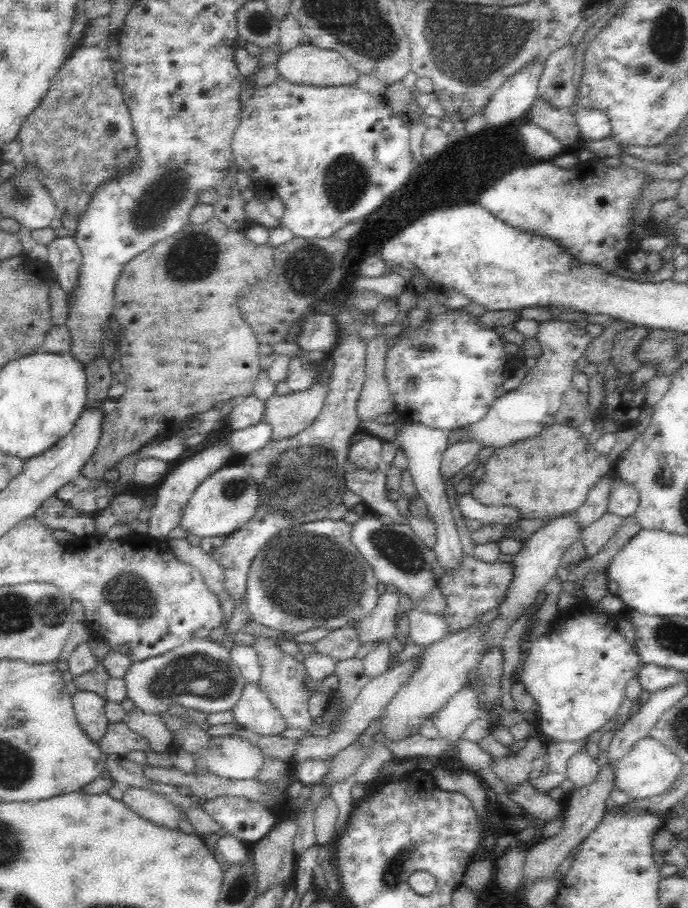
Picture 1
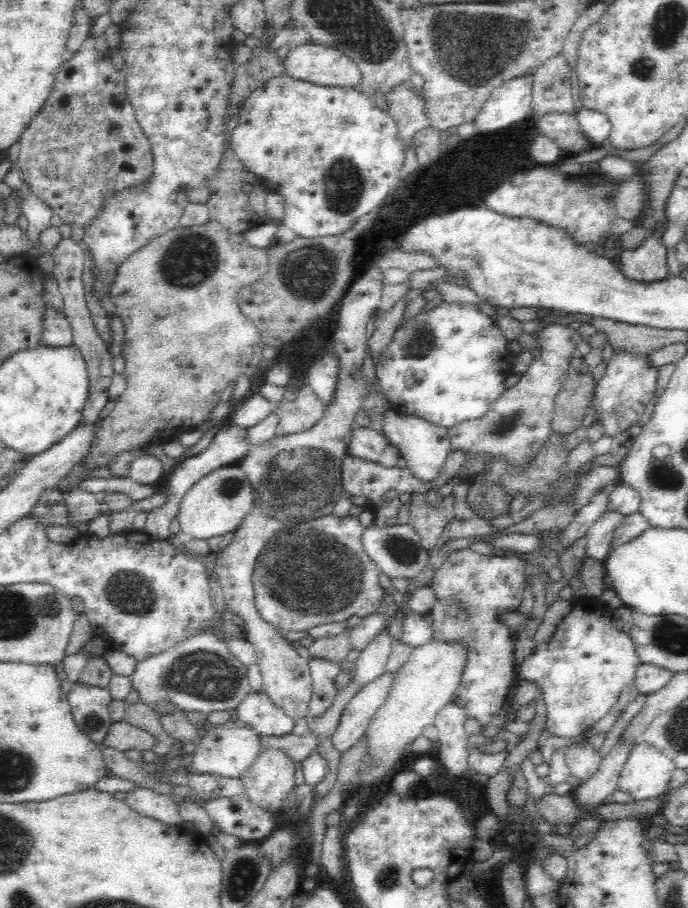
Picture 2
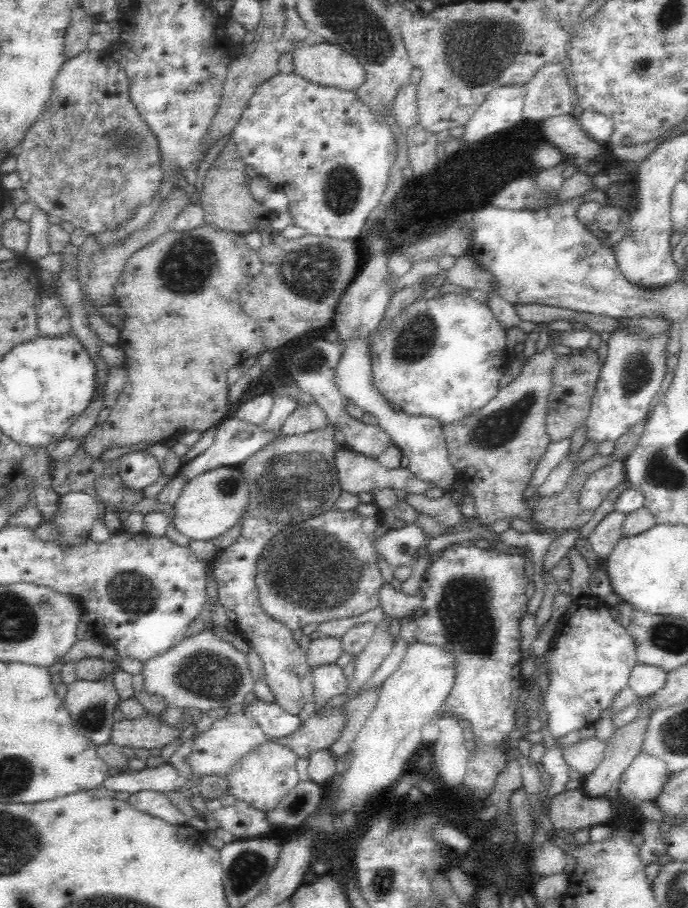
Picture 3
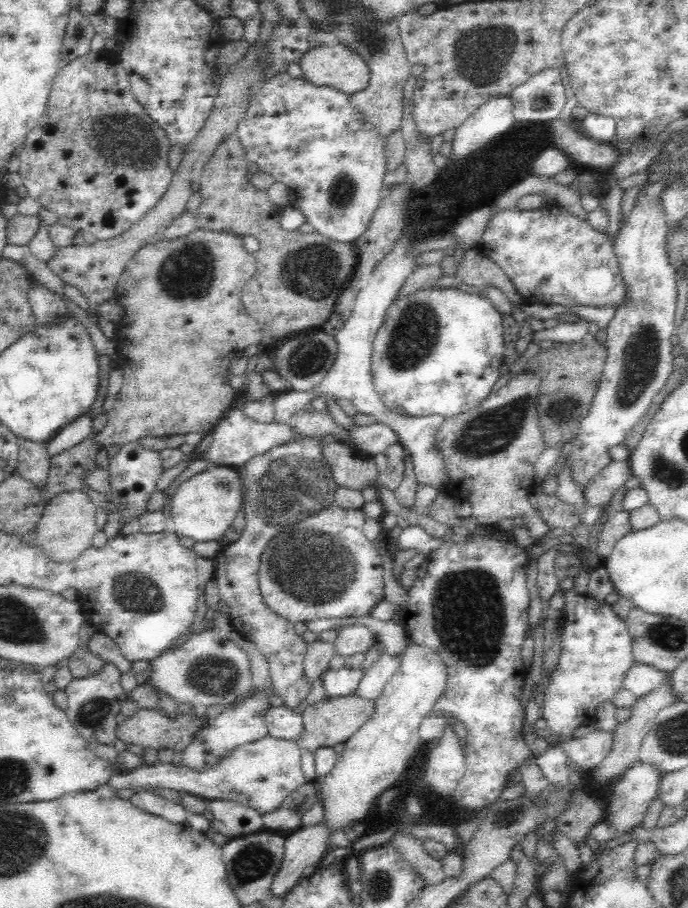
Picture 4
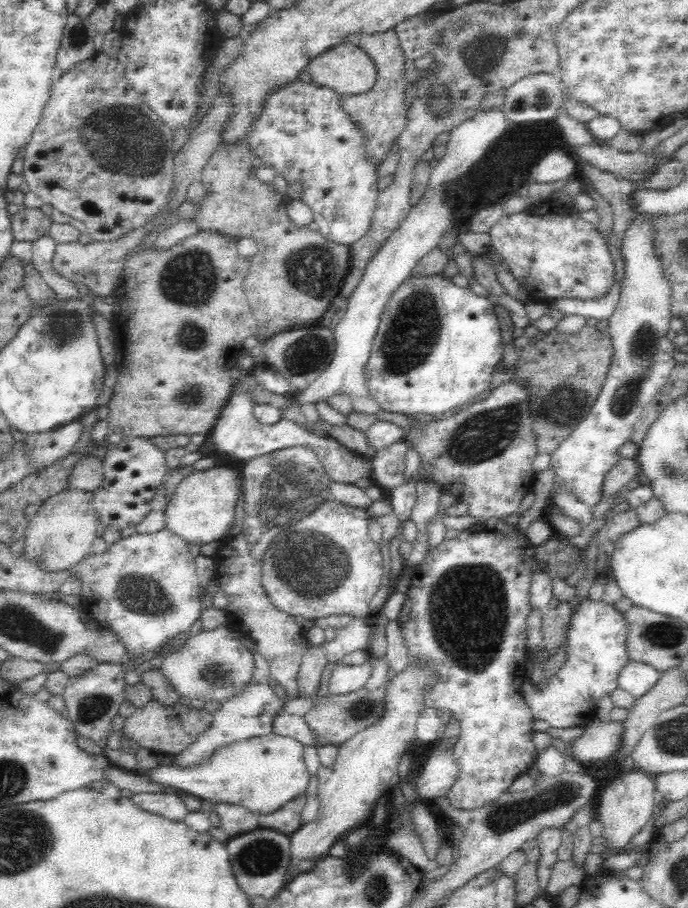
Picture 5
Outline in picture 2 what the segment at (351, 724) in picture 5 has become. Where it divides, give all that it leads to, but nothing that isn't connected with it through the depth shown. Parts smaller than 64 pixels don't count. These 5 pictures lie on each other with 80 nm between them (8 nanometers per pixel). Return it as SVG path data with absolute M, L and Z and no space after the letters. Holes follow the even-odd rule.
M310 729L304 736L298 734L284 734L284 736L261 736L262 748L280 748L293 758L295 762L302 762L317 750L320 736Z

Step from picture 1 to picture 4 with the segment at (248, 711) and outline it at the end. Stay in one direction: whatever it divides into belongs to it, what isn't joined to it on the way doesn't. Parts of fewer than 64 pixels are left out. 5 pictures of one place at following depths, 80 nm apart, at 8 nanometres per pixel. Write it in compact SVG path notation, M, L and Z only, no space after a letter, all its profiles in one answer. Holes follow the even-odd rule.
M272 706L266 710L269 736L298 741L304 731L303 715L286 706Z

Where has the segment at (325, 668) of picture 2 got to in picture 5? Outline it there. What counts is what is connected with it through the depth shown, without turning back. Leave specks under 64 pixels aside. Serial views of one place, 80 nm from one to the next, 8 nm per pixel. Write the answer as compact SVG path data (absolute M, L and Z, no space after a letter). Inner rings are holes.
M370 657L362 664L338 664L328 678L328 694L348 694L367 687L372 676L372 661Z

